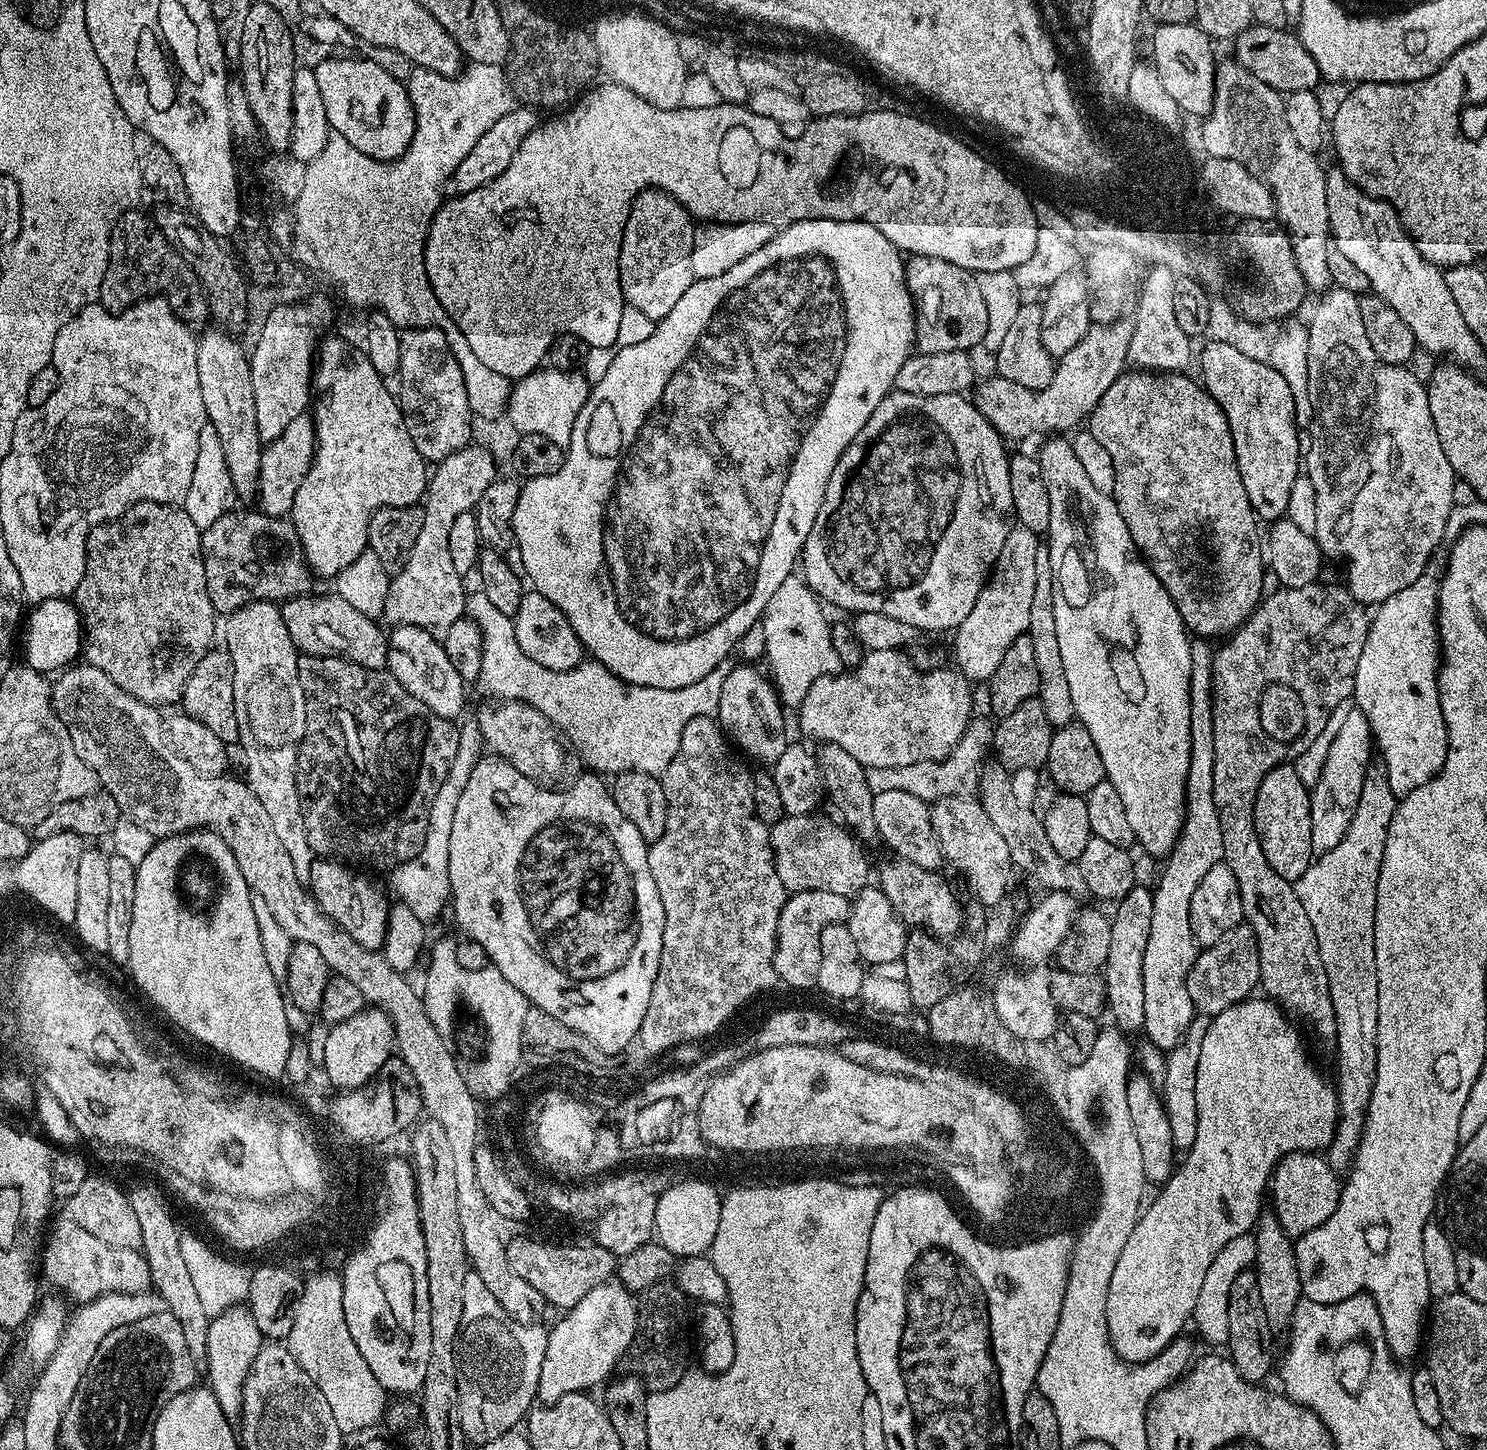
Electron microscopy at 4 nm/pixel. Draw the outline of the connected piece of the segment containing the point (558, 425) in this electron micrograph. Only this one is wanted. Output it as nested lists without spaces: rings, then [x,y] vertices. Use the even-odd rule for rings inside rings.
[[[611,349],[588,354],[587,362],[582,366],[588,381],[581,375],[581,371],[560,371],[553,368],[540,368],[524,376],[511,387],[506,417],[523,435],[526,433],[545,435],[552,442],[566,446],[572,438],[572,428],[577,420],[577,414],[588,400],[591,392],[590,383],[596,383],[604,377],[610,368],[613,355]]]

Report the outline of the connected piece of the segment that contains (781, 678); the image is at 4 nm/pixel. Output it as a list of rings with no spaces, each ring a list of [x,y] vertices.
[[[794,572],[788,575],[786,581],[782,582],[782,585],[774,592],[774,597],[770,598],[770,602],[767,603],[764,610],[762,628],[764,624],[764,644],[772,670],[770,674],[780,695],[781,703],[787,707],[799,707],[802,701],[805,700],[805,696],[809,693],[814,681],[822,676],[835,675],[843,667],[831,638],[830,620],[827,620],[824,611],[826,610],[823,603],[809,587],[803,575]]]

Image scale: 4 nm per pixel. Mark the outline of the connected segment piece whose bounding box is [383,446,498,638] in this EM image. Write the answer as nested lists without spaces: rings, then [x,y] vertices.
[[[469,446],[450,454],[445,460],[435,465],[428,482],[428,491],[422,501],[424,517],[422,518],[422,531],[414,542],[414,550],[410,550],[410,558],[404,563],[401,572],[391,577],[384,603],[383,619],[389,620],[389,625],[418,626],[426,630],[430,635],[443,638],[446,630],[454,626],[466,612],[466,591],[464,592],[465,577],[460,575],[454,568],[453,559],[450,558],[450,530],[458,514],[466,514],[473,511],[482,494],[486,494],[495,480],[498,479],[496,472],[497,457],[488,449],[479,446]]]

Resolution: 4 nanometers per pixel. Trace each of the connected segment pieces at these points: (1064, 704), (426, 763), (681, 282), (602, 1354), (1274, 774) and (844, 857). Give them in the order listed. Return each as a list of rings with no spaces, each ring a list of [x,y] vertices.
[[[1047,547],[1038,550],[1038,578],[1034,578],[1034,603],[1030,605],[1030,626],[1027,635],[1034,642],[1034,662],[1038,662],[1040,690],[1038,699],[1053,729],[1061,728],[1076,720],[1074,702],[1070,698],[1070,686],[1066,682],[1066,670],[1062,670],[1062,654],[1058,651],[1058,634],[1054,634],[1054,594],[1056,581],[1052,579],[1052,553]]]
[[[301,655],[297,662],[298,678],[302,682],[302,690],[308,701],[306,702],[306,730],[301,740],[300,750],[297,754],[296,784],[300,795],[300,805],[304,811],[304,829],[306,842],[310,842],[313,853],[320,858],[335,858],[341,862],[351,862],[356,866],[369,864],[372,868],[385,868],[391,870],[402,863],[410,862],[416,857],[426,842],[426,829],[429,825],[430,806],[434,795],[445,782],[450,765],[458,752],[459,727],[452,720],[442,719],[430,706],[418,702],[414,694],[410,694],[394,678],[392,673],[378,669],[364,669],[343,656],[318,657]]]
[[[647,188],[636,197],[632,213],[628,215],[620,251],[620,285],[627,307],[642,310],[646,318],[654,321],[666,318],[666,314],[674,310],[674,306],[698,278],[696,264],[692,261],[692,251],[696,248],[695,226],[697,227],[690,213],[669,192],[664,192],[661,188]]]
[[[619,1282],[599,1284],[561,1316],[556,1325],[551,1325],[536,1391],[545,1405],[556,1404],[571,1392],[588,1392],[595,1384],[603,1385],[617,1371],[616,1363],[625,1359],[636,1337],[638,1300]]]
[[[1292,762],[1274,766],[1274,770],[1270,770],[1266,778],[1262,778],[1262,786],[1258,786],[1258,798],[1254,798],[1254,826],[1258,830],[1262,854],[1266,854],[1266,862],[1274,866],[1275,872],[1293,882],[1306,874],[1314,859],[1310,842],[1311,801],[1309,785],[1298,778],[1298,770]]]
[[[821,814],[811,816],[783,815],[771,825],[772,853],[776,855],[776,869],[782,878],[784,887],[792,892],[809,892],[810,890],[830,890],[830,894],[842,894],[849,898],[869,887],[868,856],[863,852],[861,841],[843,823],[835,819],[827,820]]]

